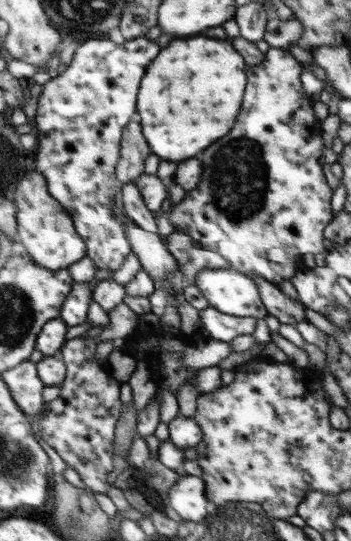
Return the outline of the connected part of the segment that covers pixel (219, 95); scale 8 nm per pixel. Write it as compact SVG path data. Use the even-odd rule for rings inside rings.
M208 34L208 38L188 38L188 40L172 40L172 42L168 42L168 46L162 48L162 54L158 54L158 58L154 58L154 66L150 66L150 74L146 74L146 78L140 80L142 82L142 90L138 90L138 118L142 118L142 130L146 130L146 142L150 142L150 148L154 150L154 154L164 160L176 160L178 162L178 160L192 158L194 154L202 152L208 144L212 144L214 140L224 136L232 128L232 124L234 124L234 120L238 116L240 98L242 98L244 82L246 82L242 56L230 44L226 44L222 40L210 40L211 35Z

